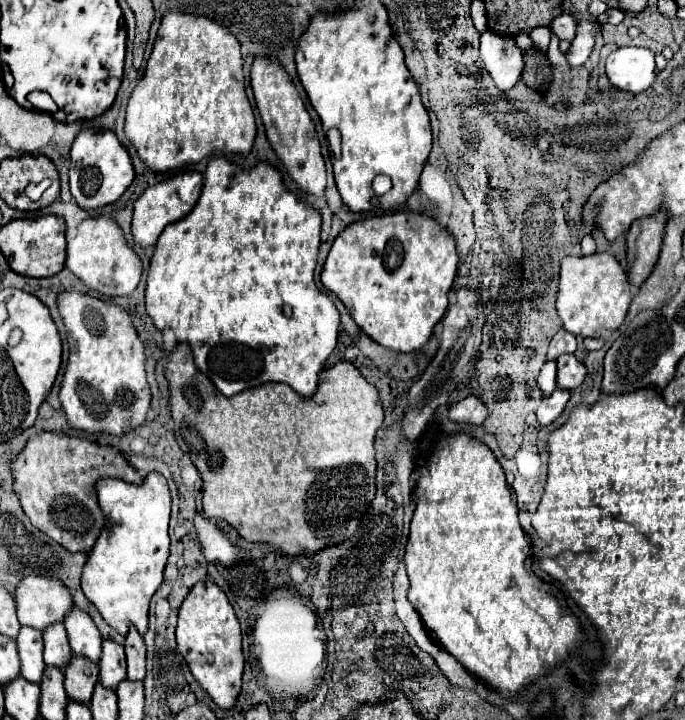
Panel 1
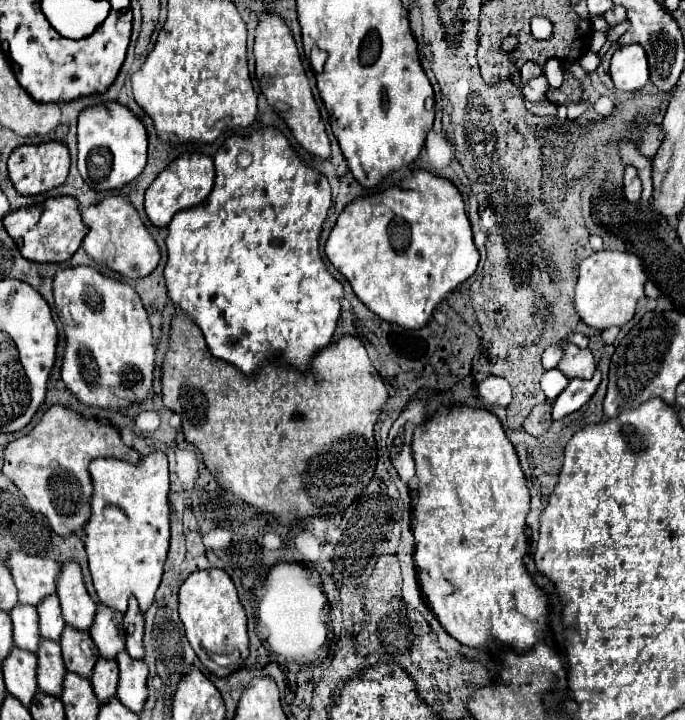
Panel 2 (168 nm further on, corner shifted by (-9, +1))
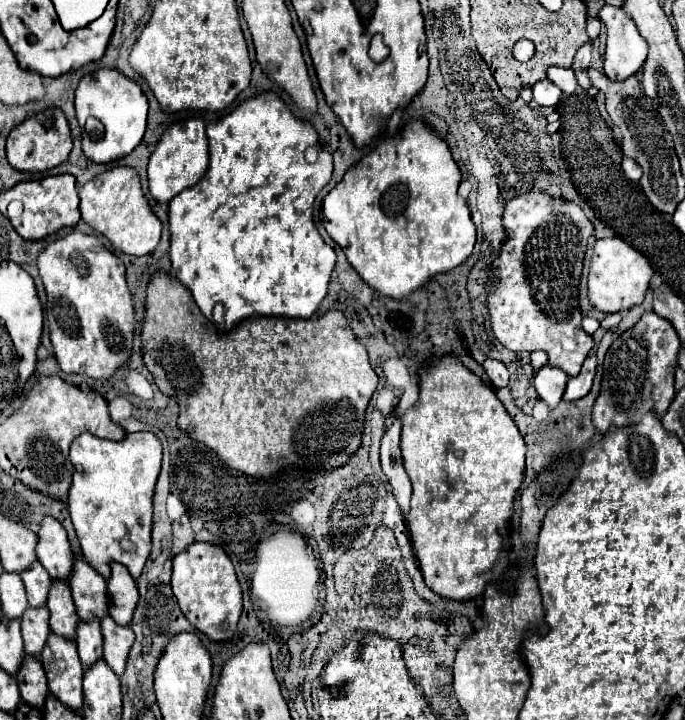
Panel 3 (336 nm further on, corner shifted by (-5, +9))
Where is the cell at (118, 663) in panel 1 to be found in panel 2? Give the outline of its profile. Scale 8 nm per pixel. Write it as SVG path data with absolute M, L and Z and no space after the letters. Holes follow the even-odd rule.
M100 603L96 607L96 617L90 629L90 637L96 643L98 651L106 659L116 659L124 651L124 623L122 613Z

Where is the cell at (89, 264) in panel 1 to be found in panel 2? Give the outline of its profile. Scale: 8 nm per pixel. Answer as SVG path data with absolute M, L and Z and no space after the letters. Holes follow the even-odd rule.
M110 195L100 203L90 205L82 211L82 219L88 225L88 235L84 237L82 245L94 261L118 271L128 279L146 277L156 269L160 261L160 249L126 195Z

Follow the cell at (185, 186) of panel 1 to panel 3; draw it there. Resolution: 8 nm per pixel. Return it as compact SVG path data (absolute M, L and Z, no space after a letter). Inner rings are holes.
M188 119L172 125L156 145L148 163L148 189L158 203L170 201L184 189L194 187L208 169L208 139L202 119Z

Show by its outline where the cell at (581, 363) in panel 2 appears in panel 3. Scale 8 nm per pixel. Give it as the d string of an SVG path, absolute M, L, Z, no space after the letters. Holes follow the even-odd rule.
M530 191L526 195L510 199L504 209L504 227L506 243L502 245L500 257L492 263L496 267L494 275L498 277L498 285L488 293L486 301L492 317L494 335L506 349L512 351L546 351L548 365L560 367L574 377L580 373L582 363L594 345L592 335L584 333L580 327L582 313L578 307L578 281L582 273L582 259L594 227L582 213L582 209L576 207L576 203L568 203L566 199L552 199L542 191Z

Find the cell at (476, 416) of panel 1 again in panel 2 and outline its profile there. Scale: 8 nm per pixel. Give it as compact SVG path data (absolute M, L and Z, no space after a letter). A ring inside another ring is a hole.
M488 375L480 385L478 385L478 395L486 405L508 405L512 401L512 389L504 377L498 375Z

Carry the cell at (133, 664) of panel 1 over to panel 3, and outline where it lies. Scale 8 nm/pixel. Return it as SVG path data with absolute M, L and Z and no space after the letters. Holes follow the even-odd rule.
M112 563L112 577L108 579L108 597L112 597L110 617L116 621L116 625L130 625L132 613L138 603L138 589L128 569L124 569L124 565L120 563Z

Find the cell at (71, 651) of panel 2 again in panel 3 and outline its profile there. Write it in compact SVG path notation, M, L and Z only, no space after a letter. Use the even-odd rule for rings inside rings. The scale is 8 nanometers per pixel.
M52 581L52 593L48 595L48 611L50 611L50 629L52 633L74 641L80 617L76 613L76 605L70 595L70 587L62 581Z

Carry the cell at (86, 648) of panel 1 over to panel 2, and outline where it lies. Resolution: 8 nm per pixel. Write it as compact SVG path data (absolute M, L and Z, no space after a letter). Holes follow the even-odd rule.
M64 561L60 571L62 573L56 581L56 595L60 599L64 621L74 625L76 629L88 631L94 621L96 605L84 587L80 565L76 561Z

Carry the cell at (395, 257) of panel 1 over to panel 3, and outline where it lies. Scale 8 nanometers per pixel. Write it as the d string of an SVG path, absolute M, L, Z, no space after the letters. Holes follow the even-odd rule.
M412 121L404 129L404 133L398 133L392 139L382 139L366 157L362 157L362 161L358 165L348 169L344 179L326 195L326 199L324 199L324 229L340 245L340 249L344 251L348 263L362 277L362 281L366 285L370 285L380 295L386 295L386 297L392 297L392 299L400 301L400 299L406 299L408 295L412 295L416 289L420 289L436 273L446 273L450 269L462 265L470 257L470 253L472 253L474 241L476 241L476 227L474 227L474 223L470 219L470 209L468 209L466 201L462 197L458 197L458 185L460 185L460 171L458 171L458 165L452 159L452 153L448 149L446 141L440 139L430 129L426 129L426 125L422 121Z

